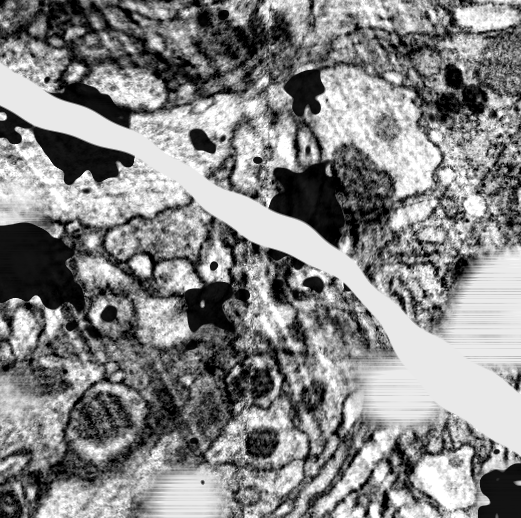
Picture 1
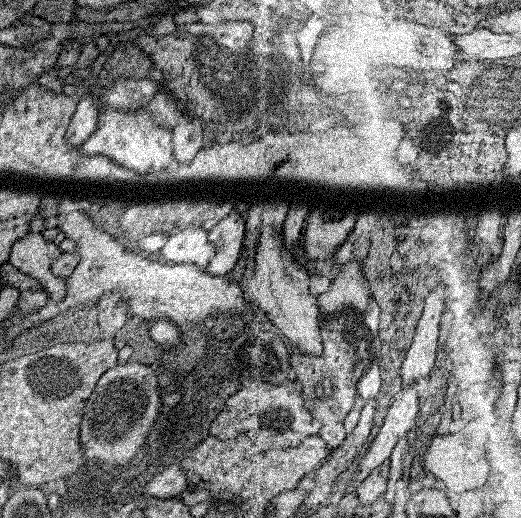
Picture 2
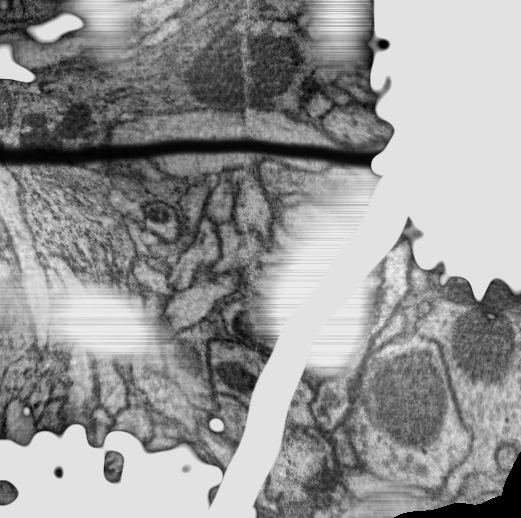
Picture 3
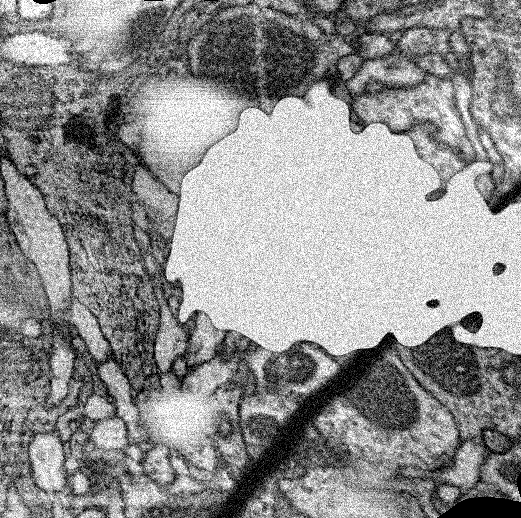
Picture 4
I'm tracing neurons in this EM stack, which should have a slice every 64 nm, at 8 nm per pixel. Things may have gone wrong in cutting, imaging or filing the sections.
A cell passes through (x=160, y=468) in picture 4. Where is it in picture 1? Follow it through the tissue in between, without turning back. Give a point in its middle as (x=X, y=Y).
(x=351, y=512)

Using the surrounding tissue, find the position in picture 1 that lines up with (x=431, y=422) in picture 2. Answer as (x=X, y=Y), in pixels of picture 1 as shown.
(x=421, y=446)

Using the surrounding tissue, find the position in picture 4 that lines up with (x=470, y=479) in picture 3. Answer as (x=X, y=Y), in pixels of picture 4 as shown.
(x=463, y=461)

